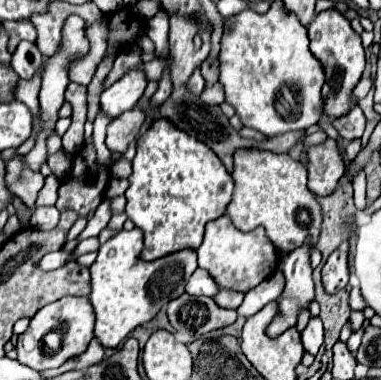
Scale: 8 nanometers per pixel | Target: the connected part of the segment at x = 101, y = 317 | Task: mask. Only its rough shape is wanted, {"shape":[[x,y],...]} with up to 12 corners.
{"shape":[[118,232],[90,266],[94,336],[118,348],[184,294],[182,250],[140,262],[142,234]]}

